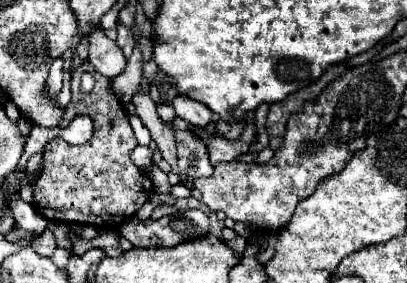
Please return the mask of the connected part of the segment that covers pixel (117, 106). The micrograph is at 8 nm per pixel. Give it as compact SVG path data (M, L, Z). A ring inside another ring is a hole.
M82 63L74 75L72 75L72 101L64 107L64 123L60 123L58 127L64 129L70 125L70 121L76 115L88 115L94 121L94 135L88 143L84 145L70 145L66 143L62 137L54 137L52 141L46 143L44 147L44 161L42 161L42 171L34 181L34 201L32 205L50 221L62 221L62 223L86 223L98 229L106 229L106 227L118 227L120 223L124 223L126 219L130 219L154 193L152 181L148 177L148 173L140 167L136 167L130 159L132 149L138 145L134 131L130 127L130 121L124 113L122 103L118 101L118 97L112 91L112 79L100 75L90 63ZM82 73L92 73L94 77L94 89L90 93L82 93L80 91L80 77Z

